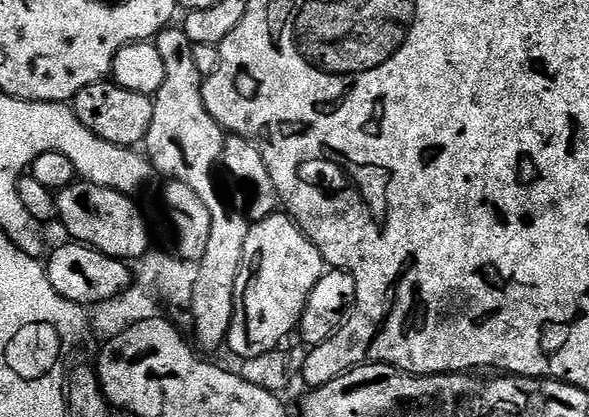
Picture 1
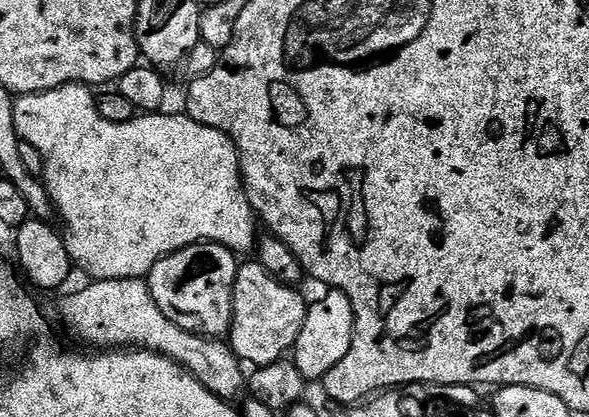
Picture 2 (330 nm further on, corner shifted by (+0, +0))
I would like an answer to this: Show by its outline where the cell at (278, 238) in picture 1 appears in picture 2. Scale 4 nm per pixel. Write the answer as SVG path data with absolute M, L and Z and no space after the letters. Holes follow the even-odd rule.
M255 262L241 263L236 269L232 299L232 330L230 343L234 354L248 366L272 364L285 359L296 347L308 304L295 287L275 280L264 267Z

